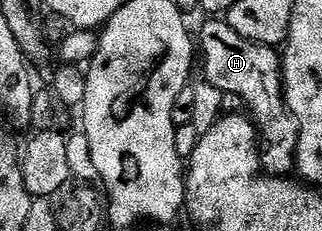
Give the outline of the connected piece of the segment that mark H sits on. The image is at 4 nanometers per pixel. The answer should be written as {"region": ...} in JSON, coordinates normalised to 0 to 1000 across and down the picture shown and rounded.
{"region":[[[649,87],[618,147],[618,303],[674,390],[739,424],[780,498],[804,584],[811,732],[832,766],[907,758],[922,675],[922,532],[885,446],[885,368],[873,355],[873,260],[845,199],[807,199],[730,139],[708,91]]]}

